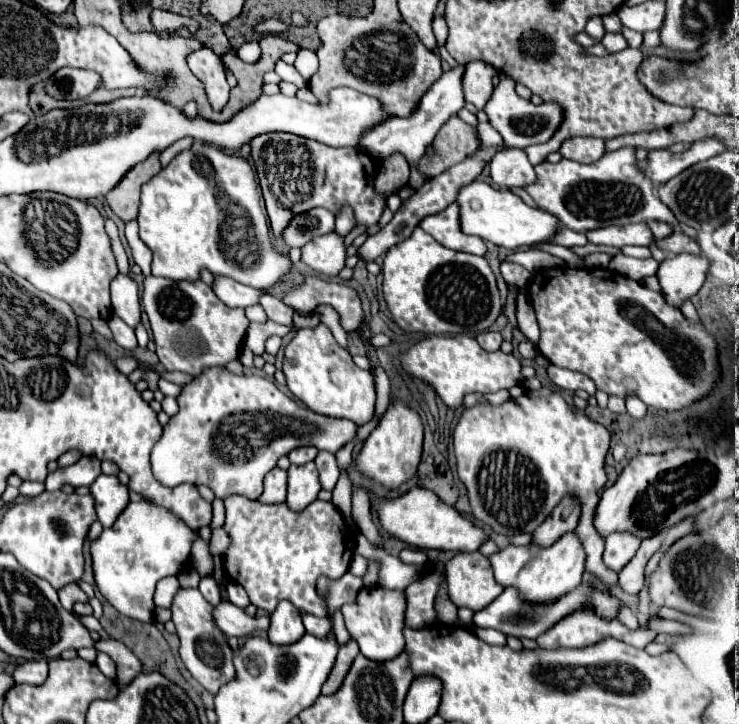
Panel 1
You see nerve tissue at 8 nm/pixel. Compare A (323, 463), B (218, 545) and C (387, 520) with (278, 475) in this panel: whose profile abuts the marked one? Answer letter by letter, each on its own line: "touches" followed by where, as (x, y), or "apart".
A: apart
B: apart
C: apart

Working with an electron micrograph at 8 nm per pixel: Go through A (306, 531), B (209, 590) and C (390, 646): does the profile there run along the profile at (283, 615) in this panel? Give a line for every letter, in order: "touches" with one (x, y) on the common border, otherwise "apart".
A: touches (290, 602)
B: apart
C: apart

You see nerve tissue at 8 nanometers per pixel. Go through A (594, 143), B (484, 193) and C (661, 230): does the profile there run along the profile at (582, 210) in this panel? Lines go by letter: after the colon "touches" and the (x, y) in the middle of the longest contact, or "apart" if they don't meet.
A: touches (584, 162)
B: touches (550, 211)
C: touches (662, 222)

